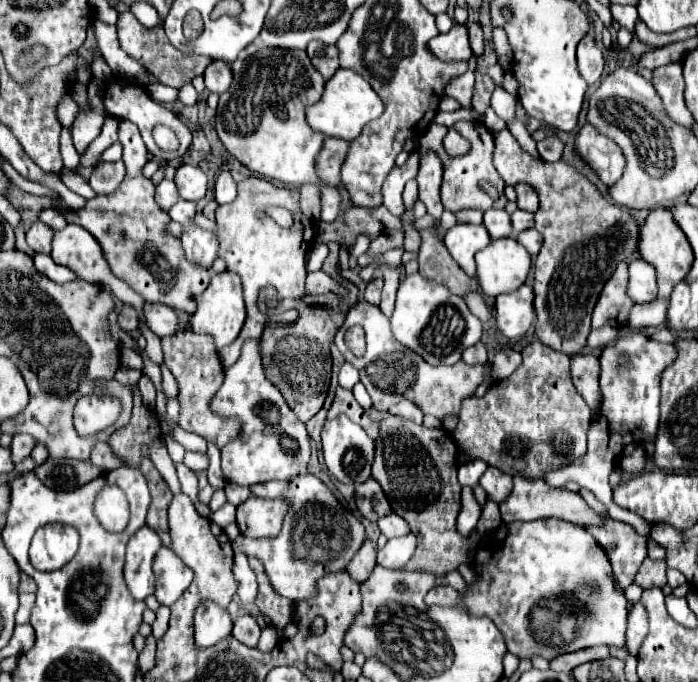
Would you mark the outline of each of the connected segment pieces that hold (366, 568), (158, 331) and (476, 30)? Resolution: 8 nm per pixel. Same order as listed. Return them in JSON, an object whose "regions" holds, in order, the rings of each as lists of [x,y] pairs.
{"regions":[[[[366,542],[360,550],[358,550],[358,554],[354,556],[354,560],[348,564],[348,574],[352,574],[352,580],[356,580],[358,584],[362,584],[362,582],[366,582],[368,580],[368,576],[372,574],[372,570],[374,570],[374,566],[376,566],[376,550],[374,550],[374,546],[370,544],[370,542]]],[[[146,304],[146,320],[150,330],[158,337],[173,334],[178,329],[178,314],[164,304]]],[[[468,22],[466,24],[468,28],[468,34],[470,34],[470,46],[472,46],[472,50],[474,50],[474,54],[482,54],[482,28],[480,28],[480,24],[478,22]]]]}

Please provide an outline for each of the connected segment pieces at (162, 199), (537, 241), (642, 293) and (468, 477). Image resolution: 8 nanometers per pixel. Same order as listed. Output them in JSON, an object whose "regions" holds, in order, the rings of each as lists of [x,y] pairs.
{"regions":[[[[162,180],[158,186],[156,186],[156,202],[160,204],[160,208],[164,208],[166,212],[168,212],[168,208],[172,206],[172,204],[176,204],[178,202],[178,188],[176,188],[176,184],[174,184],[174,180]]],[[[530,228],[530,230],[524,230],[516,236],[516,240],[530,252],[530,256],[534,258],[538,252],[540,252],[540,246],[542,246],[542,236],[536,228]]],[[[636,258],[628,266],[630,270],[630,284],[628,284],[628,294],[636,302],[652,302],[658,292],[656,284],[656,272],[652,264],[648,264],[642,258]]],[[[478,458],[464,462],[458,466],[458,482],[462,486],[476,486],[486,468],[488,468],[488,464],[484,460],[478,460]]]]}

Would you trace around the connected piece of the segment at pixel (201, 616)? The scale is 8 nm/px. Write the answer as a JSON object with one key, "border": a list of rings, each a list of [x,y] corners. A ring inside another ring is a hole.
{"border":[[[204,602],[196,610],[194,632],[196,646],[204,650],[218,644],[232,632],[232,620],[224,608],[216,606],[214,602]]]}

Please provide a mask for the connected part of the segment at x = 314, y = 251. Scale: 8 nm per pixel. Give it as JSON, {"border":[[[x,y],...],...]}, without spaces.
{"border":[[[315,244],[306,255],[306,270],[320,270],[324,258],[328,256],[329,248],[326,244]]]}

